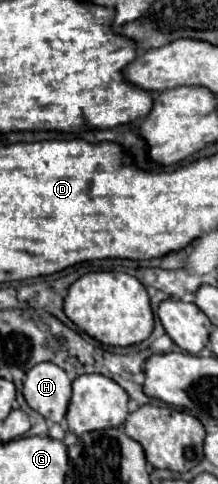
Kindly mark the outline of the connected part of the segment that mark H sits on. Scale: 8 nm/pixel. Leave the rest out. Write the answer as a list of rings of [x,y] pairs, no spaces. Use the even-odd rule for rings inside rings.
[[[38,363],[26,373],[26,403],[54,423],[62,423],[72,397],[72,381],[54,363]]]

